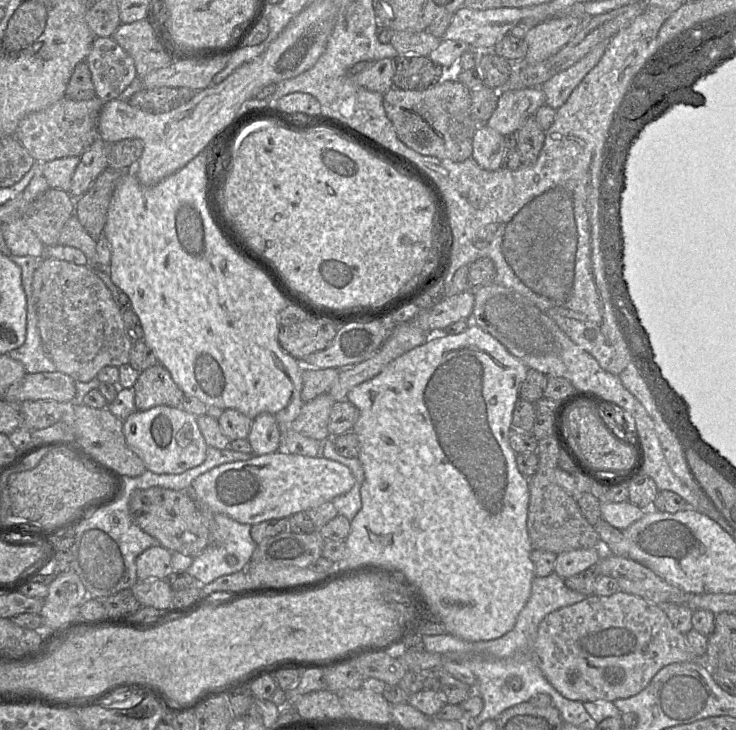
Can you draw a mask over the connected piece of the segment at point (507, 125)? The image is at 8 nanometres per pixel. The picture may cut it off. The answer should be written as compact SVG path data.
M541 88L500 90L497 107L485 125L503 136L516 133L545 101Z

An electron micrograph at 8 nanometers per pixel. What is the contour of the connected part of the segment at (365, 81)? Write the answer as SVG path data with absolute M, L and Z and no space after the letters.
M384 58L374 62L371 67L359 73L352 73L352 66L350 77L367 90L385 94L393 87L395 68L396 59Z

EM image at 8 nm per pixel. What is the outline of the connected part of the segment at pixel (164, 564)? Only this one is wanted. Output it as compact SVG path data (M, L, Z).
M152 546L136 558L138 581L166 579L172 572L171 552L162 546Z

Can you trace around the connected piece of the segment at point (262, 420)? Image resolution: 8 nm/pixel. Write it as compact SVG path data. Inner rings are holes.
M261 413L252 420L248 434L255 456L274 453L280 450L281 433L275 417Z

